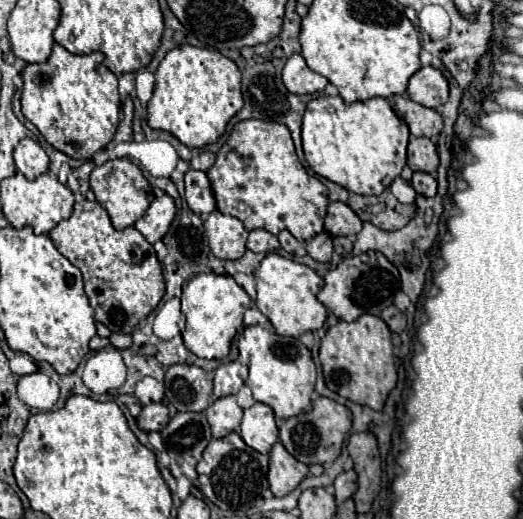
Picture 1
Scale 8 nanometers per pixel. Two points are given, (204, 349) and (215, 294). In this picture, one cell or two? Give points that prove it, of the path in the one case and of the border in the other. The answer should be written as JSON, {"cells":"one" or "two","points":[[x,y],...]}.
{"cells":"one","points":[[203,348],[198,319]]}

